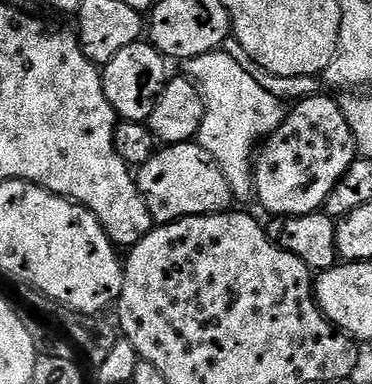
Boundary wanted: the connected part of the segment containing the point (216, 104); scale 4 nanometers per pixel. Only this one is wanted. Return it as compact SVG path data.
M223 48L186 59L183 70L199 85L204 100L203 123L196 141L216 158L227 177L228 187L239 203L251 202L256 195L253 164L258 144L279 128L287 113L284 101L262 88Z

